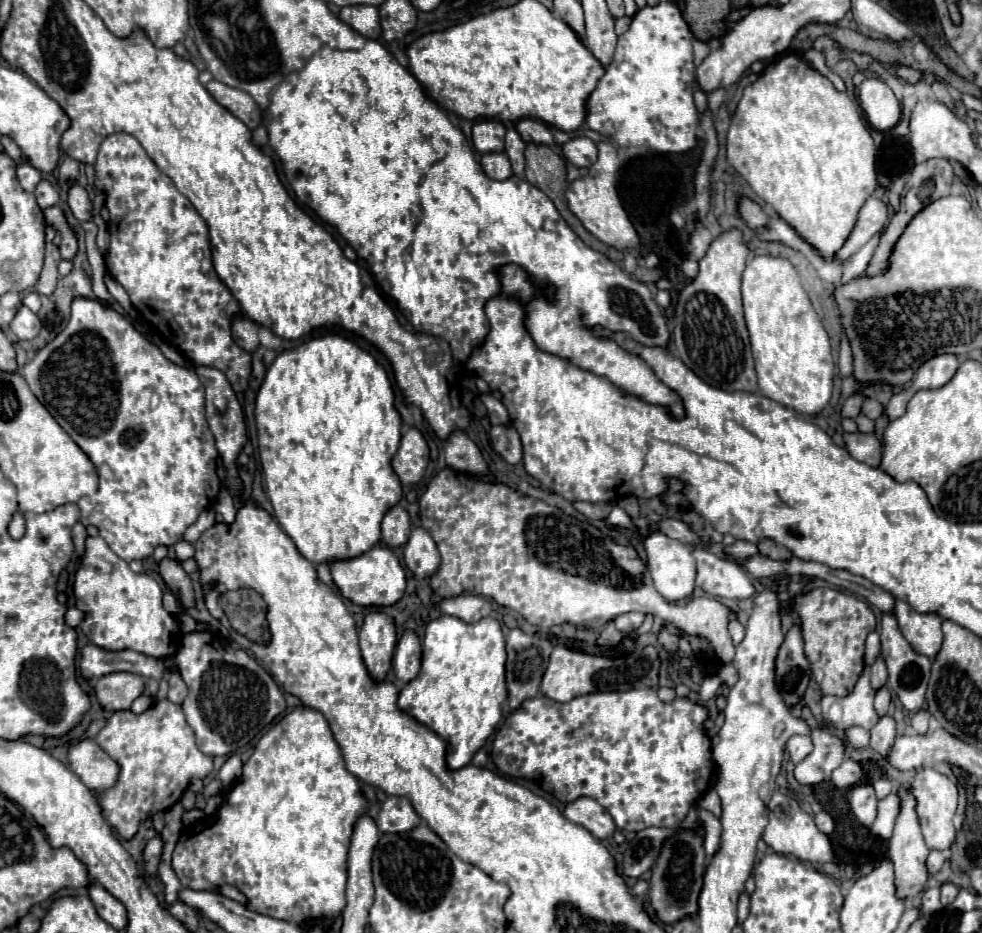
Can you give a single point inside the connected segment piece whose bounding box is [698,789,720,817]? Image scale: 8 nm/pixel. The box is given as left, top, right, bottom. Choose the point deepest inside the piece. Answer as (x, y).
(711, 801)

